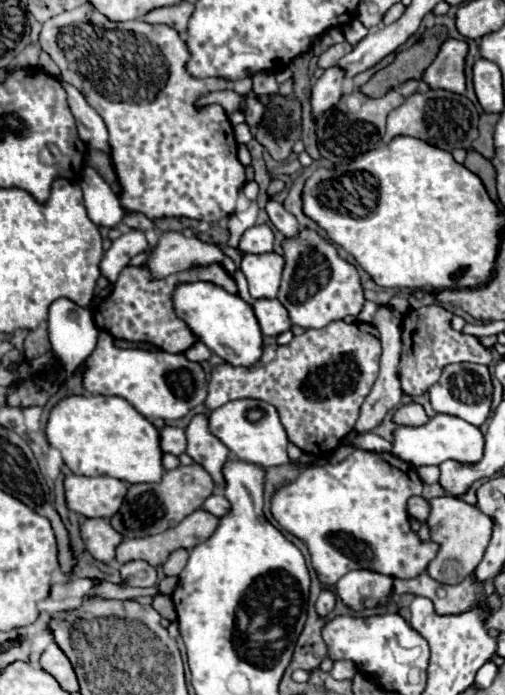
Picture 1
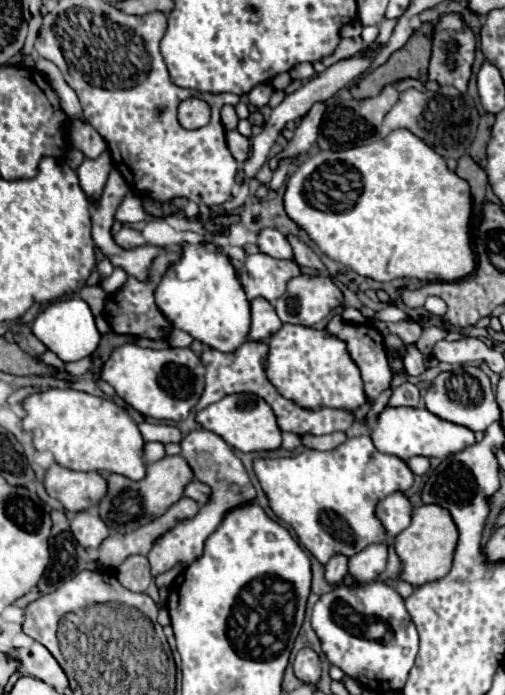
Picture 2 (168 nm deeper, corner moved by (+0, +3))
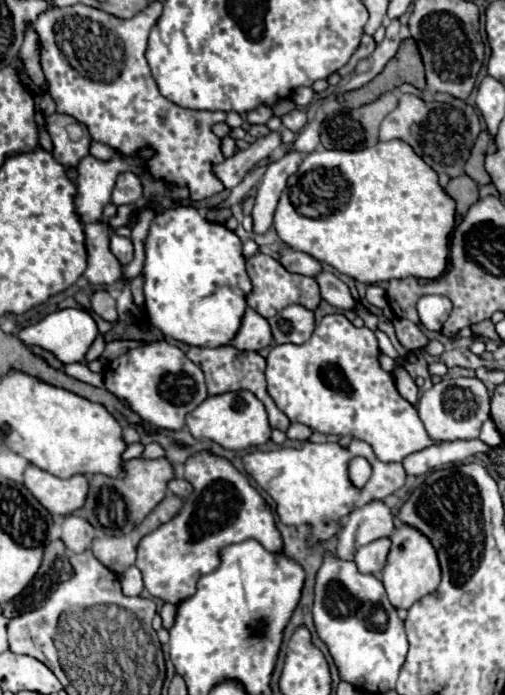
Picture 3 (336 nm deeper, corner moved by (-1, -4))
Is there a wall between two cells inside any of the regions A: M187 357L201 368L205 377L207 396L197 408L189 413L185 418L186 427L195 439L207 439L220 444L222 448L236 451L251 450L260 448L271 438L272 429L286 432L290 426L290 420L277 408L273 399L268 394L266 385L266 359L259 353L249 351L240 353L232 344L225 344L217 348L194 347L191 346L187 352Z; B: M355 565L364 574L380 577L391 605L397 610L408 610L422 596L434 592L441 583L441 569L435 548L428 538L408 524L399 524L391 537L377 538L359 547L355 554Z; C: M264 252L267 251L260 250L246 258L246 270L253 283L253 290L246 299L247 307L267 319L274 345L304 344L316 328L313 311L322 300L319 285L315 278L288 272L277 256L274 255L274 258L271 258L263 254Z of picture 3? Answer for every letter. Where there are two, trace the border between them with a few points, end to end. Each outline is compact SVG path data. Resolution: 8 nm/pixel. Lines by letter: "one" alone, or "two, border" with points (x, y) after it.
A: two, border (210, 396), (239, 388), (248, 389), (263, 404), (271, 429)
B: two, border (390, 537), (388, 553), (385, 556), (384, 565), (379, 575)
C: two, border (312, 311), (303, 305), (292, 303), (267, 319)

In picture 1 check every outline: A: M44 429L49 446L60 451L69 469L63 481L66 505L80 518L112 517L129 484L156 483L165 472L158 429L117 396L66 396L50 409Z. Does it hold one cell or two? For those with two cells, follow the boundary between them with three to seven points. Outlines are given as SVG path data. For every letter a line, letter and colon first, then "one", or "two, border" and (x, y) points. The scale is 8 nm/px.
A: two, border (69, 471), (89, 476), (94, 474), (109, 475), (129, 483)

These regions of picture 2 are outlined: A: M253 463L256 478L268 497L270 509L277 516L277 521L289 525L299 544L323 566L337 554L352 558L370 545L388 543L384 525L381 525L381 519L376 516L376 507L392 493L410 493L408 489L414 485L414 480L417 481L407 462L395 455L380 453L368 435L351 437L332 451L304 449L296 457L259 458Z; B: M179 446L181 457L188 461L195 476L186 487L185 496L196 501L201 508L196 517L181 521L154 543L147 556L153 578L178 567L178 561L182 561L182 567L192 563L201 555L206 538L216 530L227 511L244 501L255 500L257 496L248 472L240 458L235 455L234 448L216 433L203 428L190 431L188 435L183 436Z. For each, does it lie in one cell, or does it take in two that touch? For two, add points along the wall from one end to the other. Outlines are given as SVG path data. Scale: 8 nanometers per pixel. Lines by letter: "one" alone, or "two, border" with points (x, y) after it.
A: one
B: two, border (195, 478), (197, 477), (204, 482), (210, 489), (208, 500), (201, 506)

